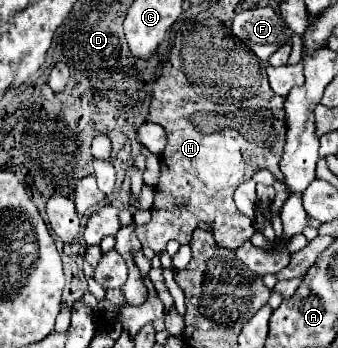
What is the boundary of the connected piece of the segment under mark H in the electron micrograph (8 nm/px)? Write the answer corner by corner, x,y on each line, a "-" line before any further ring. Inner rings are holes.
217,17
189,19
173,27
173,45
163,65
161,77
153,87
153,99
149,107
149,121
157,123
167,133
167,147
161,155
161,179
155,189
155,203
151,209
151,221
143,227
135,227
137,239
143,247
151,247
157,255
165,251
171,239
187,245
193,229
199,221
213,225
213,237
219,247
237,251
237,247
249,241
255,233
251,219
247,219
233,201
233,191
245,183
259,169
271,169
279,177
279,159
285,145
285,99
275,95
265,79
253,85
253,55
251,49
241,43
229,25

